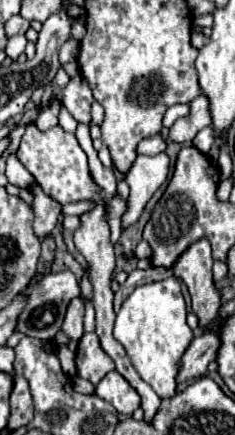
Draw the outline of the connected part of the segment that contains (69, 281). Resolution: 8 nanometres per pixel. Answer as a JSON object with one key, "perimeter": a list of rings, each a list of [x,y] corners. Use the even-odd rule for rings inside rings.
{"perimeter":[[[60,271],[60,273],[50,273],[50,275],[42,277],[42,281],[38,281],[38,285],[30,285],[24,293],[26,293],[26,307],[22,309],[22,313],[18,317],[16,331],[24,333],[28,337],[50,341],[56,337],[56,333],[62,327],[64,313],[66,313],[70,299],[80,297],[80,287],[78,287],[78,281],[72,271]]]}

